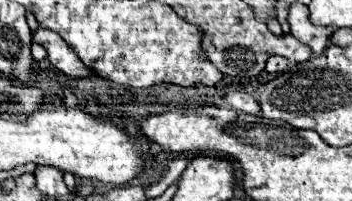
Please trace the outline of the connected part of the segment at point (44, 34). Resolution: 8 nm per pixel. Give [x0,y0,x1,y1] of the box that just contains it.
[33,25,91,77]

